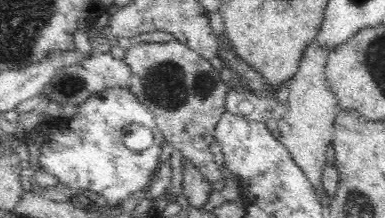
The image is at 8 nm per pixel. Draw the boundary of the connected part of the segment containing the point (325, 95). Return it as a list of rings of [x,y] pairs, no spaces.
[[[315,40],[304,48],[302,60],[289,86],[288,112],[278,120],[274,118],[265,122],[272,135],[286,146],[292,159],[302,167],[320,198],[323,191],[321,178],[327,165],[326,152],[333,142],[335,114],[339,110],[337,98],[326,82],[325,66],[329,54],[330,50],[322,48]]]

